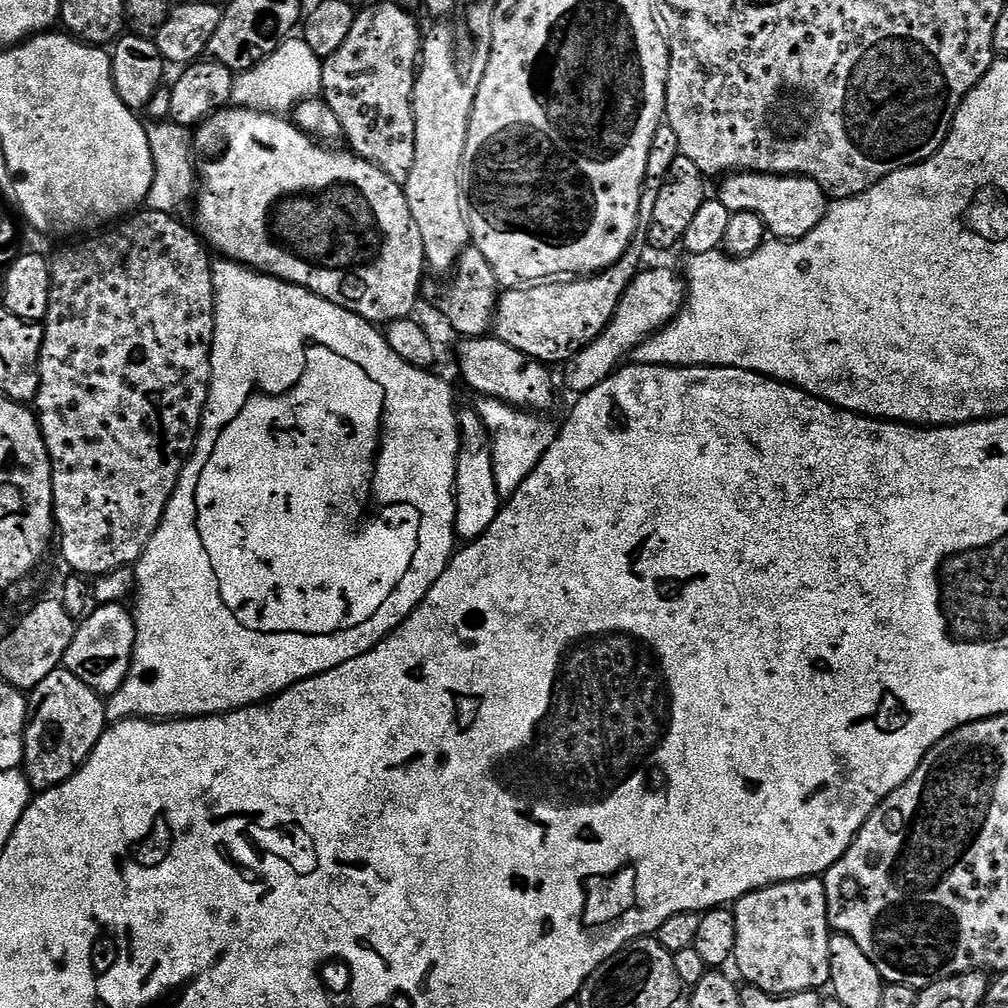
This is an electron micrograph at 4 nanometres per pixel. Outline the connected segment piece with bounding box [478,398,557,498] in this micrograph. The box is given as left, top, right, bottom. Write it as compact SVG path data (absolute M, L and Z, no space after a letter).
M484 398L478 404L480 417L488 427L494 441L494 466L496 467L496 481L501 497L512 496L526 482L526 478L538 466L538 462L550 450L550 446L556 441L557 429L540 414L521 410L505 404L500 400Z

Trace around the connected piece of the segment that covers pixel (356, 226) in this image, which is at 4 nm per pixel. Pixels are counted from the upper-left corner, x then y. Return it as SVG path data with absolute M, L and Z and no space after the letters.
M229 106L221 111L213 112L195 129L195 132L195 151L199 155L201 152L202 155L212 159L206 161L204 165L201 163L198 168L198 180L202 187L194 200L197 224L195 227L213 253L220 252L216 254L223 259L232 260L235 264L242 264L245 268L252 269L253 272L305 288L307 292L321 296L326 302L334 302L334 306L342 310L350 310L358 314L370 324L387 326L395 320L409 319L415 313L412 311L415 310L416 303L420 300L420 279L423 278L424 272L426 273L422 234L418 234L418 226L412 222L410 206L403 187L398 182L394 182L394 178L390 178L378 166L366 162L351 150L339 152L336 146L325 146L313 140L302 129L297 128L291 119L280 114L253 112L250 108Z

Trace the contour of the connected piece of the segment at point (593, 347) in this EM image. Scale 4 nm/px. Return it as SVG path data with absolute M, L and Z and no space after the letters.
M648 268L643 269L635 276L634 282L627 287L626 293L619 300L618 310L615 311L614 318L608 323L608 328L591 343L588 348L583 348L574 358L568 360L568 363L563 365L564 384L570 391L575 394L583 394L594 390L594 386L601 384L604 379L611 376L617 368L632 354L636 348L643 344L649 337L655 335L665 327L684 306L684 301L687 299L687 285L680 277L668 268Z

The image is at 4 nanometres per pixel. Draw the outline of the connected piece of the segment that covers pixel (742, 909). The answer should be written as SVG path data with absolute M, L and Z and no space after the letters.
M820 878L791 880L785 884L772 884L757 892L746 894L734 905L736 913L736 954L734 965L740 971L739 979L745 985L766 990L775 996L795 992L815 992L830 981L830 942L833 933L828 923L826 890Z

